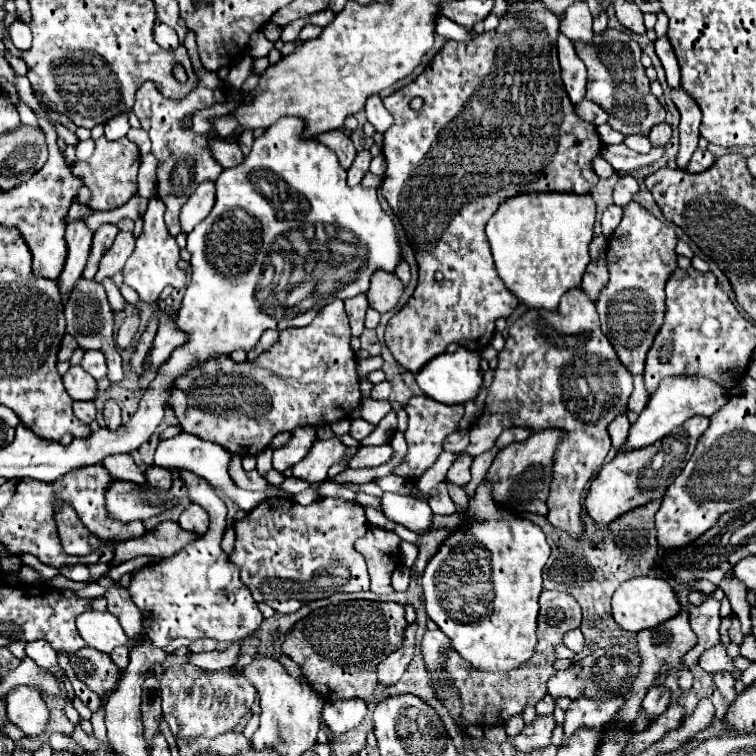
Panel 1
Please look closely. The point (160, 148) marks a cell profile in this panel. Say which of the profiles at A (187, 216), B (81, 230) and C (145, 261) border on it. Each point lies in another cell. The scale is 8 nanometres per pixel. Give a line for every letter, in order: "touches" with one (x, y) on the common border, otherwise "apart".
A: touches (187, 200)
B: apart
C: touches (164, 216)

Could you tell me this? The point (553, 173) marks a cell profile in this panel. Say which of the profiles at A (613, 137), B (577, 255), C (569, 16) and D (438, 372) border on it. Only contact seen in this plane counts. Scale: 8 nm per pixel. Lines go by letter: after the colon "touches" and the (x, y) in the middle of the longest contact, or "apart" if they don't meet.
A: touches (598, 134)
B: touches (495, 212)
C: touches (558, 24)
D: touches (429, 360)

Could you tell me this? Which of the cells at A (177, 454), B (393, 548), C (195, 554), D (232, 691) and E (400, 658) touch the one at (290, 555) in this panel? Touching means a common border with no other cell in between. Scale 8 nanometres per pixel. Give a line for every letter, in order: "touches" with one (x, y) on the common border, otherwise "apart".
A: touches (257, 505)
B: touches (363, 556)
C: touches (242, 580)
D: apart
E: apart

